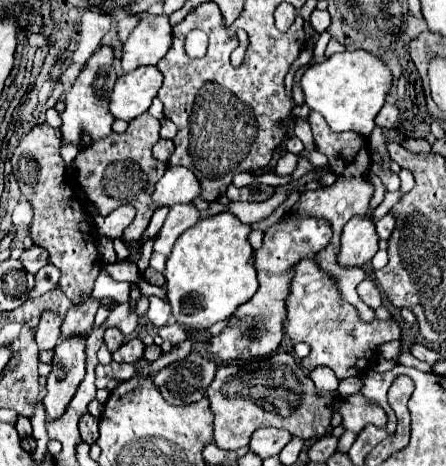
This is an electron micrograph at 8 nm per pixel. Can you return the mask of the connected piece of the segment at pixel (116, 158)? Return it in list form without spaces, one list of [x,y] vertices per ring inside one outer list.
[[[149,113],[139,115],[133,119],[125,133],[111,133],[109,137],[95,141],[93,147],[79,151],[75,165],[77,165],[77,181],[83,187],[87,199],[97,205],[101,215],[109,215],[117,207],[129,203],[137,209],[133,223],[125,229],[125,239],[133,241],[143,235],[149,225],[149,219],[155,211],[153,203],[149,203],[149,191],[153,191],[153,183],[161,179],[167,171],[165,163],[157,163],[151,155],[151,147],[159,141],[159,121]]]

